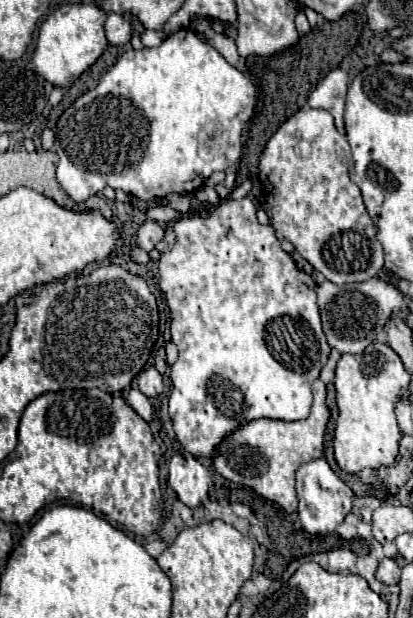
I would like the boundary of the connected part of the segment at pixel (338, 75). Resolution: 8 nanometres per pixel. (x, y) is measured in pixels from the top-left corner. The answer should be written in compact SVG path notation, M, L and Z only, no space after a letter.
M338 67L332 69L324 79L320 79L308 97L310 107L326 109L334 117L334 125L340 133L344 133L342 113L344 113L346 89L348 89L348 73Z

